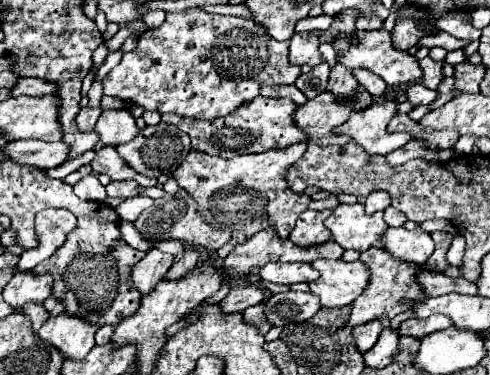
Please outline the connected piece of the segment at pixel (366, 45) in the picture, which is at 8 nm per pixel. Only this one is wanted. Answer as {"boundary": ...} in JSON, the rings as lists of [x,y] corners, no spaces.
{"boundary":[[[388,30],[356,32],[354,38],[356,38],[360,44],[350,46],[346,52],[340,52],[340,54],[338,54],[338,62],[344,64],[348,70],[366,68],[366,70],[378,74],[380,78],[384,78],[384,82],[386,82],[388,86],[394,86],[394,84],[408,84],[408,82],[420,80],[422,70],[420,70],[418,60],[416,60],[412,54],[400,52],[398,48],[394,48],[394,44],[392,44],[392,34],[390,34]]]}

